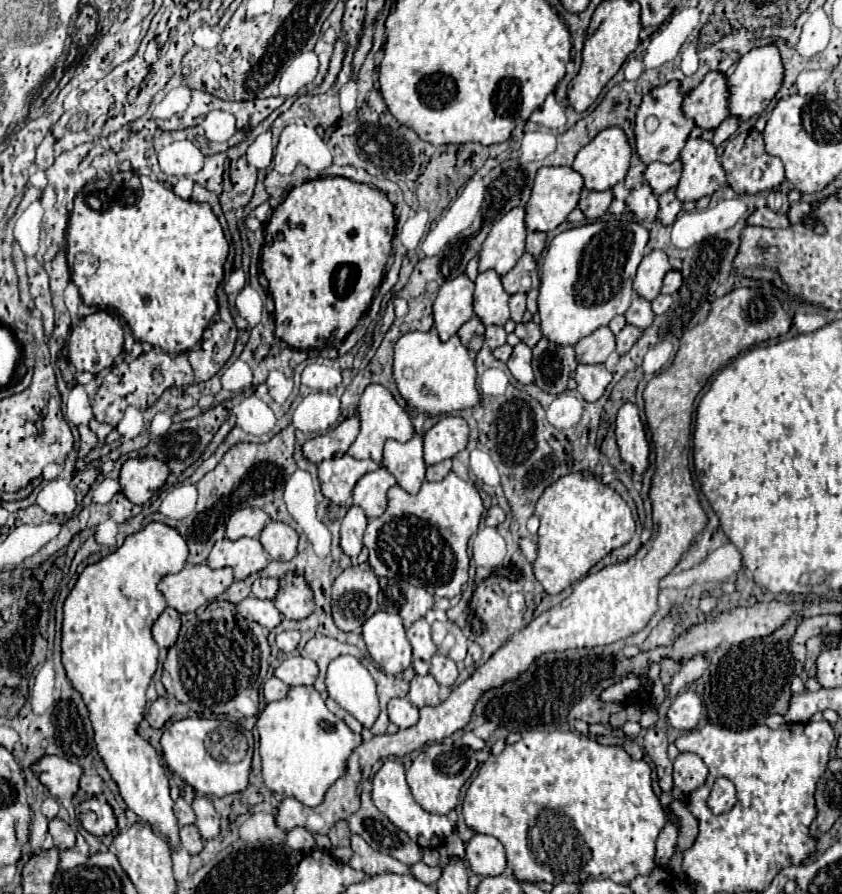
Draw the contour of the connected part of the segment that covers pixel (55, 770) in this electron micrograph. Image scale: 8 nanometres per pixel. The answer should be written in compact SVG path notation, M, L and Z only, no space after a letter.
M44 756L34 764L34 772L40 782L60 800L74 798L80 790L80 778L84 774L82 766L76 766L58 756Z

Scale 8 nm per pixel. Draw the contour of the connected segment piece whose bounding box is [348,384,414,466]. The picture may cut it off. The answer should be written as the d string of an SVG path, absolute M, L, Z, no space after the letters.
M370 384L358 404L358 418L360 418L360 434L356 436L356 442L350 446L348 454L356 460L374 460L378 466L382 466L382 446L386 440L398 440L408 442L414 436L412 420L404 408L398 406L394 396L380 384Z

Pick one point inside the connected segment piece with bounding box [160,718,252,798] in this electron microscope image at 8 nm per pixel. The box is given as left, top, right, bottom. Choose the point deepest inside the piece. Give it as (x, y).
(183, 747)

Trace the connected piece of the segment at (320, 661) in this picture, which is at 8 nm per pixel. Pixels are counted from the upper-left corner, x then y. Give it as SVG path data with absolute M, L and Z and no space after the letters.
M314 636L312 640L308 640L308 644L304 646L302 650L302 656L314 660L320 668L320 674L316 678L316 684L314 688L316 690L326 690L326 684L324 684L324 678L326 678L326 668L330 664L332 658L338 658L342 654L352 654L352 656L362 656L362 652L356 648L356 646L350 646L350 644L342 644L334 638L328 638L328 636Z

